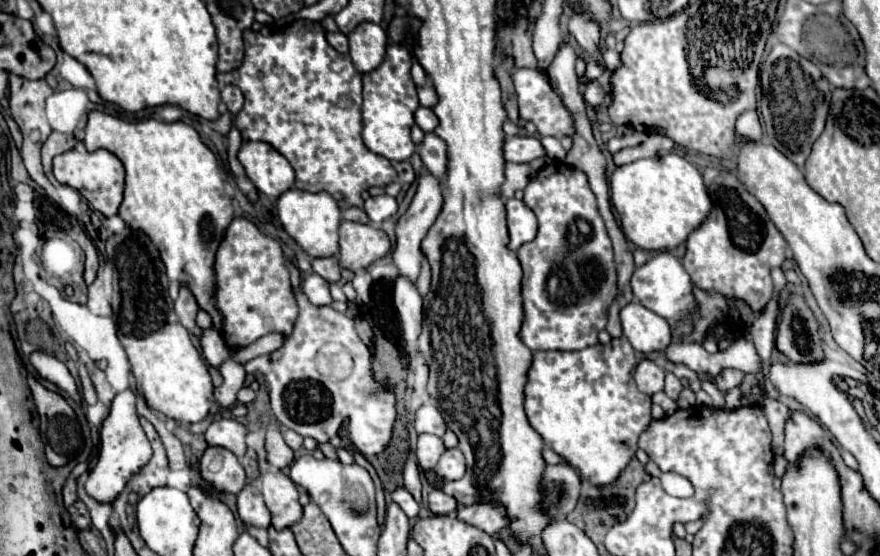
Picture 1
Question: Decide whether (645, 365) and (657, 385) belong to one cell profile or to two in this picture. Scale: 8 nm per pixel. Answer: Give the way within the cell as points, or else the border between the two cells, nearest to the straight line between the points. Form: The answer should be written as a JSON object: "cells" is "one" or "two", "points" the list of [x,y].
{"cells":"one","points":[[656,384]]}

